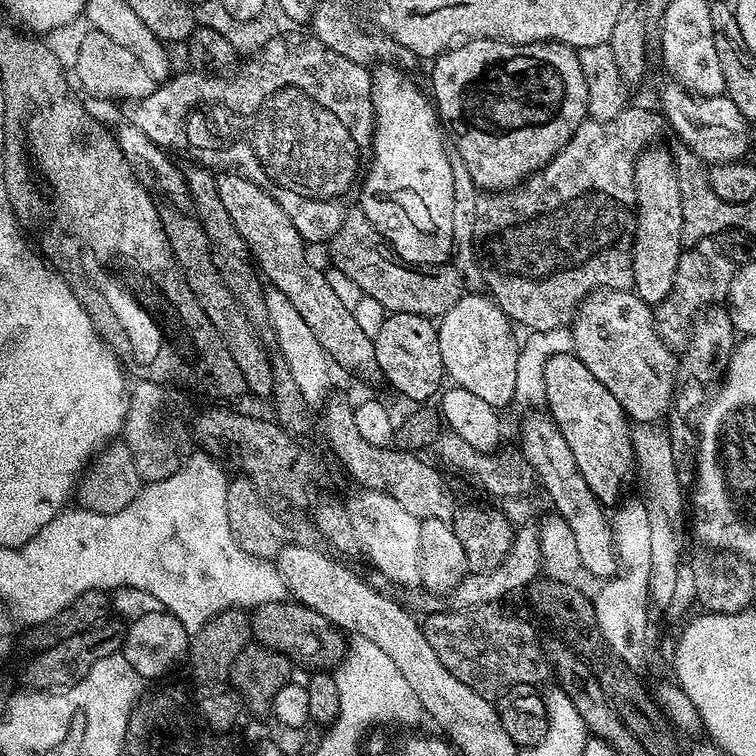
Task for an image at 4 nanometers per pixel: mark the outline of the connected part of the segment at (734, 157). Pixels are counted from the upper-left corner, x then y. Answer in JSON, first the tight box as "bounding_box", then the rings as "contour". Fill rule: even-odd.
{"bounding_box":[662,92,748,164],"contour":[[[676,92],[665,94],[662,112],[667,123],[676,127],[677,134],[684,136],[683,143],[690,151],[705,162],[718,164],[740,162],[747,157],[744,156],[748,152],[748,132],[744,129],[746,124],[727,95],[697,98],[691,94]]]}

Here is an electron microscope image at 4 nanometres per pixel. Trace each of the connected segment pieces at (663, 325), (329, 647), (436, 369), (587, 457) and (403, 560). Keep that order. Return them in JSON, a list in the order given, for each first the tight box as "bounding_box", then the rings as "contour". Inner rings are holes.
[{"bounding_box":[652,239,733,350],"contour":[[[715,239],[689,243],[678,258],[678,268],[674,274],[674,286],[670,286],[670,294],[666,294],[661,304],[655,305],[652,314],[662,342],[666,342],[673,350],[683,349],[698,313],[717,302],[727,301],[733,273],[733,257],[718,250]]]},{"bounding_box":[250,598,346,670],"contour":[[[288,598],[278,602],[266,602],[251,609],[250,619],[252,621],[252,640],[268,649],[269,652],[282,654],[287,660],[291,660],[293,665],[316,664],[312,666],[319,666],[321,669],[328,670],[339,665],[340,661],[344,659],[346,651],[345,637],[341,635],[331,621],[327,620],[322,614],[310,610],[305,604],[293,602]]]},{"bounding_box":[372,312,446,400],"contour":[[[401,312],[385,315],[372,345],[376,367],[388,379],[394,391],[401,392],[408,400],[428,400],[436,391],[441,391],[440,383],[445,382],[446,375],[437,325],[429,317]]]},{"bounding_box":[545,354,634,506],"contour":[[[554,354],[548,357],[545,366],[545,401],[550,419],[562,430],[566,446],[574,453],[574,462],[586,478],[586,486],[605,506],[617,503],[616,495],[624,484],[624,479],[634,468],[632,453],[632,428],[630,417],[624,407],[582,366],[574,354]],[[616,500],[616,501],[615,501]],[[613,503],[613,504],[612,504]],[[612,504],[612,505],[611,505]]]},{"bounding_box":[346,488,420,588],"contour":[[[367,488],[360,491],[362,492],[346,504],[355,541],[366,548],[379,572],[388,579],[404,584],[406,588],[417,585],[420,581],[420,520],[403,509],[398,500],[387,492]]]}]

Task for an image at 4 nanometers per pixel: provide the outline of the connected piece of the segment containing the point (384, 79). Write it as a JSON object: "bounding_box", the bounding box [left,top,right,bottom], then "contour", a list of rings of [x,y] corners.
{"bounding_box":[359,64,458,264],"contour":[[[384,64],[371,75],[375,116],[370,143],[372,165],[360,192],[359,207],[403,263],[447,264],[453,255],[458,221],[454,174],[450,174],[453,161],[448,157],[438,113],[433,101],[392,65]]]}

